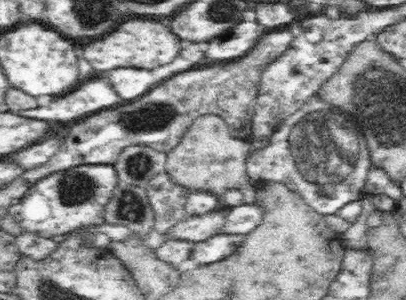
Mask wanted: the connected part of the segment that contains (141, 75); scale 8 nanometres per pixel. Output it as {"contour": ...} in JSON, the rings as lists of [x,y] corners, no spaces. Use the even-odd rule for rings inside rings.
{"contour":[[[179,58],[173,61],[173,64],[168,64],[159,67],[155,70],[137,70],[137,68],[116,68],[113,72],[107,72],[107,83],[120,100],[131,102],[137,100],[141,96],[145,96],[153,87],[156,87],[159,82],[163,82],[165,78],[185,70],[179,66],[185,66],[187,62]]]}

